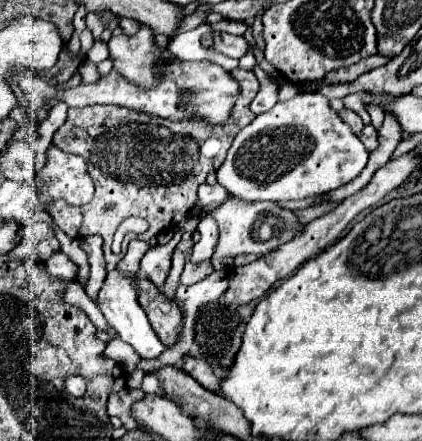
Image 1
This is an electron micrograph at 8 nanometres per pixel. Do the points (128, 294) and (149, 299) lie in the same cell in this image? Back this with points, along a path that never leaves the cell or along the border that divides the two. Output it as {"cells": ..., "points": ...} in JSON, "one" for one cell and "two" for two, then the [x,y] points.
{"cells":"two","points":[[141,277],[138,280],[138,302],[142,306],[143,311],[146,311],[151,327],[158,335],[160,342],[167,347]]}

